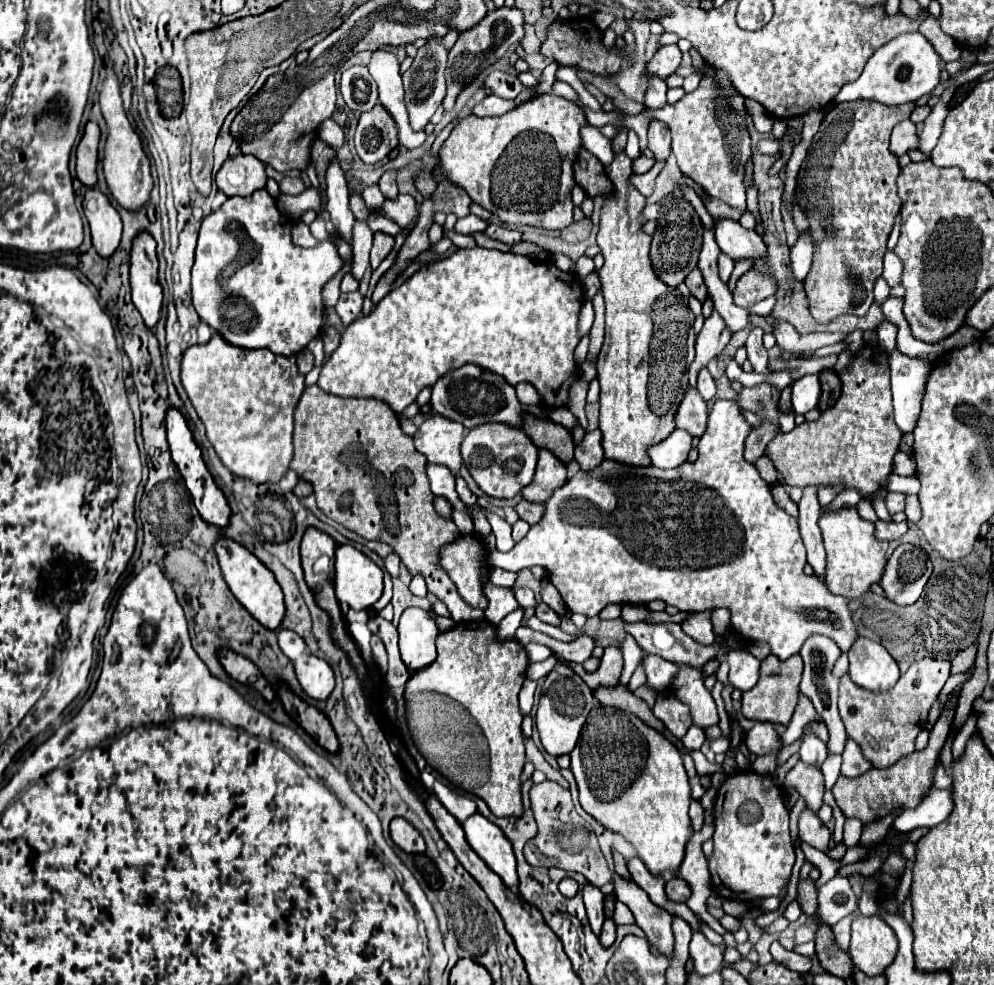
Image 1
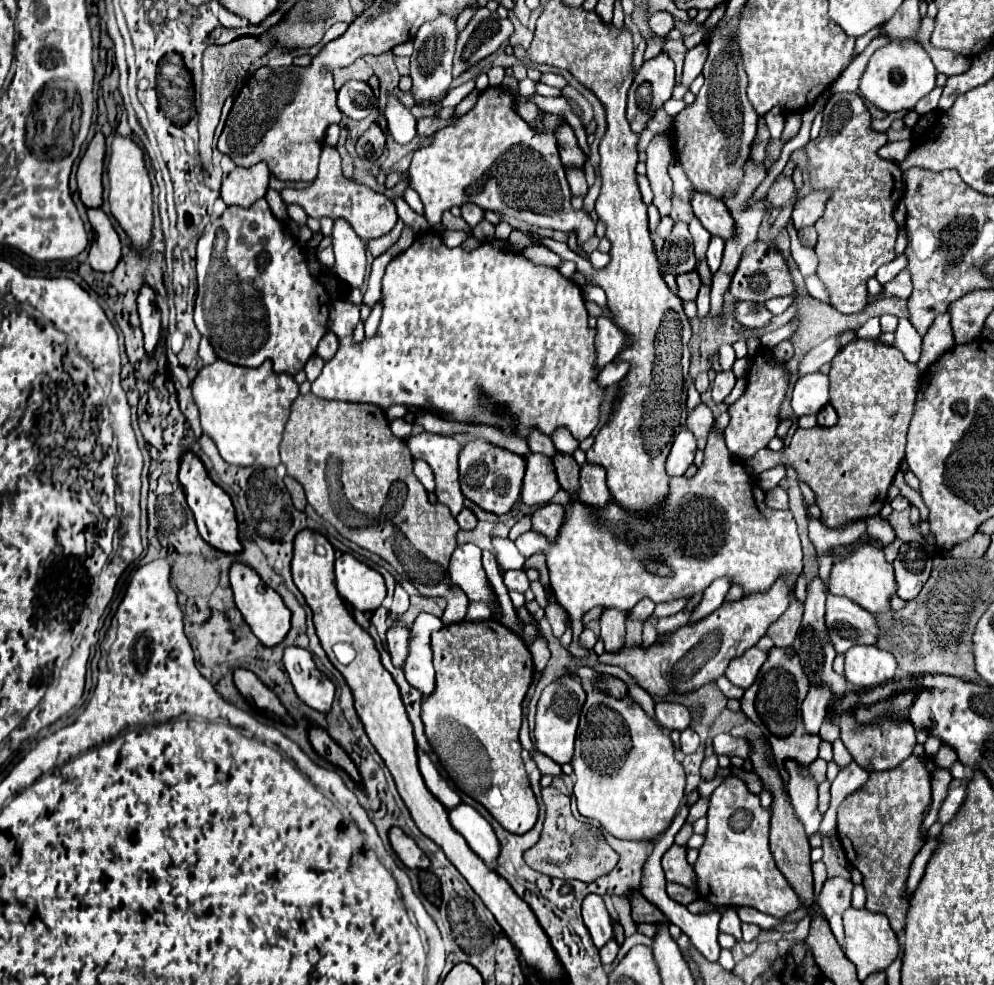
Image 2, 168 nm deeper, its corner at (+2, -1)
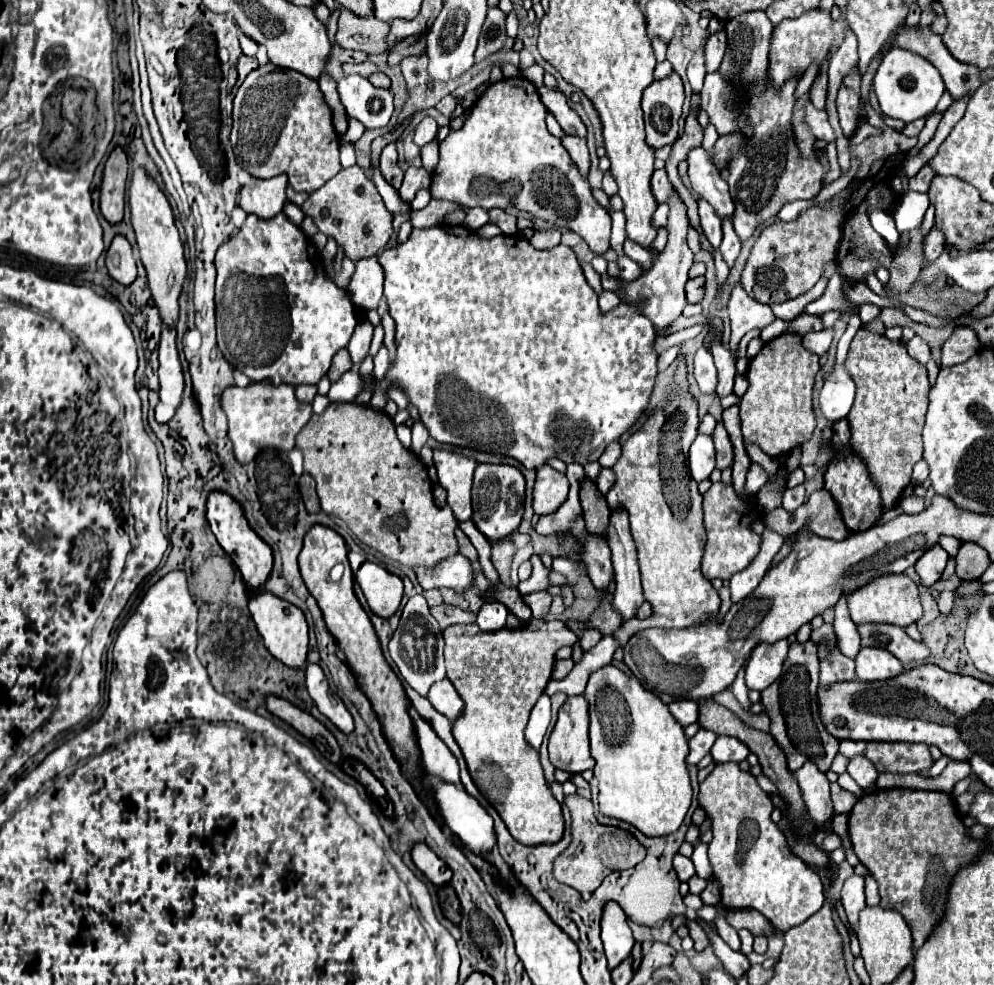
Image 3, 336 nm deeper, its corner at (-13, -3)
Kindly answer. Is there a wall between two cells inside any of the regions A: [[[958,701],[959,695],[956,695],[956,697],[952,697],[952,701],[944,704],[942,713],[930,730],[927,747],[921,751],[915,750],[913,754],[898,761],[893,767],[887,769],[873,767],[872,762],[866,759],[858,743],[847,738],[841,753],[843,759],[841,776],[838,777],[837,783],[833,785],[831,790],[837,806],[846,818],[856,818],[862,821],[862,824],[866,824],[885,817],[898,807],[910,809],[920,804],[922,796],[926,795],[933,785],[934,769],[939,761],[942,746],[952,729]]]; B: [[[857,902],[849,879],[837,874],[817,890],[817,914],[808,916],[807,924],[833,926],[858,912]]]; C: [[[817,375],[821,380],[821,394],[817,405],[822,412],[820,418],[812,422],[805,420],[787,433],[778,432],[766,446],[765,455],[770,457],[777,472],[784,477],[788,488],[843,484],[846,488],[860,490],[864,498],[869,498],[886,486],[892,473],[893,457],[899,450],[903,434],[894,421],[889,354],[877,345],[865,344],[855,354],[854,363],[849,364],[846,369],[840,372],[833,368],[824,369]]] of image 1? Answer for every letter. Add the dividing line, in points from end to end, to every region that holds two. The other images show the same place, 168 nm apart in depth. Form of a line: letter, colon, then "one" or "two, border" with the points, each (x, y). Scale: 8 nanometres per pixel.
A: two, border (873, 767), (855, 777), (841, 776)
B: one
C: two, border (839, 372), (840, 392), (838, 397), (831, 406), (822, 412)

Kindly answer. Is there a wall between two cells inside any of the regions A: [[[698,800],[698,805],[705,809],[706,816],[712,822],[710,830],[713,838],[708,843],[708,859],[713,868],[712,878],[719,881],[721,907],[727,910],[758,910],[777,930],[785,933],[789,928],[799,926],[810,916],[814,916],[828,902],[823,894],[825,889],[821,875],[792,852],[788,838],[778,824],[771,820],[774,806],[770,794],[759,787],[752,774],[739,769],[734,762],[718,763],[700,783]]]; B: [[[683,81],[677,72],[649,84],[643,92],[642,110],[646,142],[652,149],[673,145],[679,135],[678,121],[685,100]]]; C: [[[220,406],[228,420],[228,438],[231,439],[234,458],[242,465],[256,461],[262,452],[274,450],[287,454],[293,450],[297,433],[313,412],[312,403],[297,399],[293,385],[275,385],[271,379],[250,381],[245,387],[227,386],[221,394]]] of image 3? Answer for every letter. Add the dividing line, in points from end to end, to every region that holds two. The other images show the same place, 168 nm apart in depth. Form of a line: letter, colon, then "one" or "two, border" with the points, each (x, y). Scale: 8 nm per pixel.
A: one
B: one
C: one

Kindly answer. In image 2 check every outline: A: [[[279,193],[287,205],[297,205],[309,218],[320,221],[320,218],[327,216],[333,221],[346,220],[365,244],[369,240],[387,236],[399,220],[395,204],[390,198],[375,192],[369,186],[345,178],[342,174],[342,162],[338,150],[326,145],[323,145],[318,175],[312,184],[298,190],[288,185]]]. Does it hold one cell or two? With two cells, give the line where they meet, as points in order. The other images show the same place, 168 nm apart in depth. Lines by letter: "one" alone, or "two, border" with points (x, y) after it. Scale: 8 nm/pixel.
A: one

